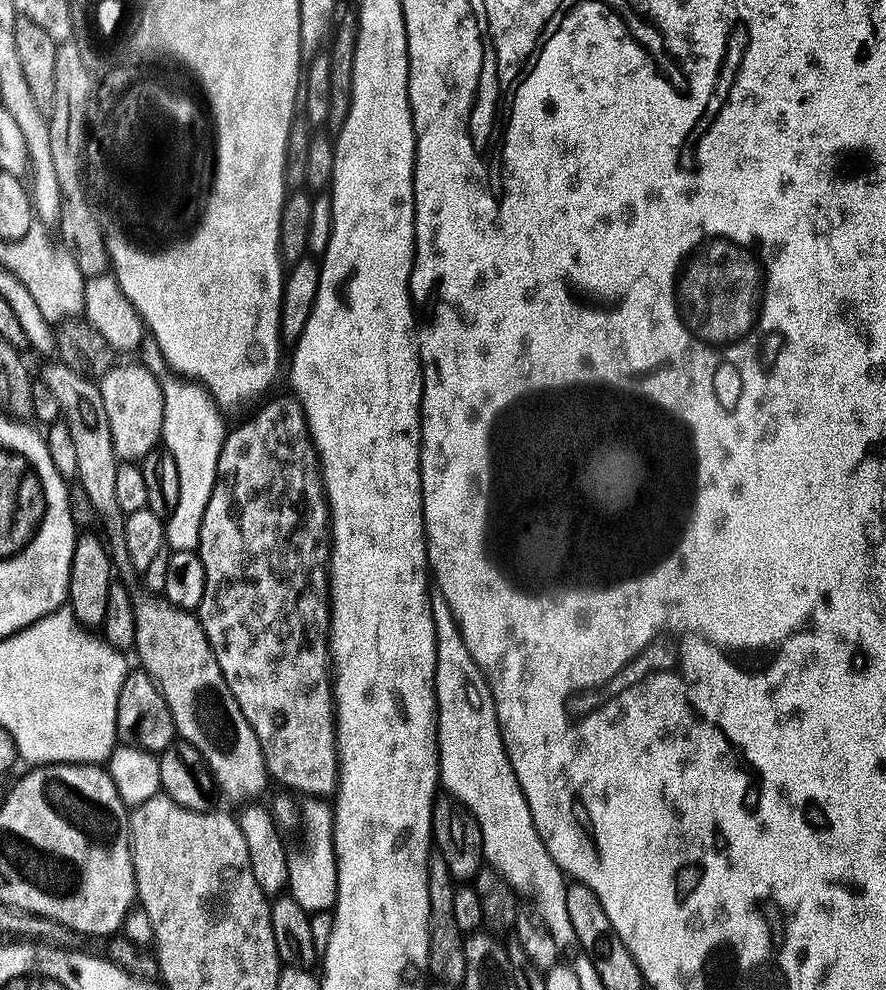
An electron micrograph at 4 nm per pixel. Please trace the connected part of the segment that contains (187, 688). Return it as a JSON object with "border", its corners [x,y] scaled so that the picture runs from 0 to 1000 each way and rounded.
{"border":[[[163,600],[158,606],[152,607],[153,611],[153,653],[152,662],[158,662],[157,674],[170,683],[173,689],[181,694],[181,700],[185,703],[187,713],[194,722],[194,728],[199,734],[200,744],[209,747],[214,754],[219,754],[223,758],[223,762],[228,762],[228,766],[233,766],[233,770],[237,774],[239,784],[244,788],[244,794],[249,805],[258,804],[262,808],[271,808],[270,810],[284,810],[298,800],[298,795],[305,792],[305,785],[300,778],[300,770],[296,762],[296,754],[291,754],[291,741],[287,741],[287,737],[282,737],[282,729],[278,729],[278,721],[273,721],[273,717],[269,717],[269,709],[264,709],[264,701],[260,701],[260,693],[255,693],[255,685],[251,685],[251,677],[246,673],[246,665],[242,665],[242,657],[237,653],[237,648],[233,644],[233,640],[226,631],[226,623],[220,617],[202,614],[196,612],[191,606],[177,604],[172,600]]]}

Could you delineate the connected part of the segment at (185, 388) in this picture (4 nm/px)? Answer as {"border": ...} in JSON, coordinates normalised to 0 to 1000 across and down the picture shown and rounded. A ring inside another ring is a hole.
{"border":[[[208,382],[184,385],[185,425],[182,428],[184,452],[196,459],[201,471],[201,511],[187,523],[185,544],[194,558],[221,558],[226,553],[228,519],[242,495],[246,463],[253,449],[255,431],[249,413],[234,392]]]}

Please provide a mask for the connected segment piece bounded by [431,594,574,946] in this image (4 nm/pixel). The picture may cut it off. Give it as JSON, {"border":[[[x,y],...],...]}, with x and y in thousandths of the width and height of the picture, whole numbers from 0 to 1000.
{"border":[[[492,600],[486,603],[488,623],[490,624],[490,640],[492,641],[492,676],[490,677],[490,697],[492,698],[492,753],[497,763],[497,792],[500,799],[516,808],[540,830],[544,838],[544,855],[550,876],[556,877],[571,889],[584,902],[597,901],[605,912],[608,928],[619,938],[632,956],[646,954],[648,946],[643,935],[643,922],[639,920],[639,899],[641,893],[637,880],[621,867],[621,859],[612,851],[607,838],[603,834],[603,826],[598,822],[598,814],[594,810],[594,802],[589,802],[589,794],[580,782],[580,774],[576,774],[576,766],[571,762],[571,754],[567,749],[564,730],[560,724],[560,714],[551,687],[546,678],[535,669],[530,657],[526,657],[526,648],[515,630],[512,620],[503,608],[503,604]]]}

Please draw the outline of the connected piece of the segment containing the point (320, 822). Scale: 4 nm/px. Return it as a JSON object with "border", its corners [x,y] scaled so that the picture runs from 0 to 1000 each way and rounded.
{"border":[[[348,806],[336,816],[336,828],[343,831],[343,865],[331,864],[325,871],[324,904],[341,915],[341,919],[353,923],[378,918],[381,903],[381,875],[375,849],[376,813],[366,806]]]}

